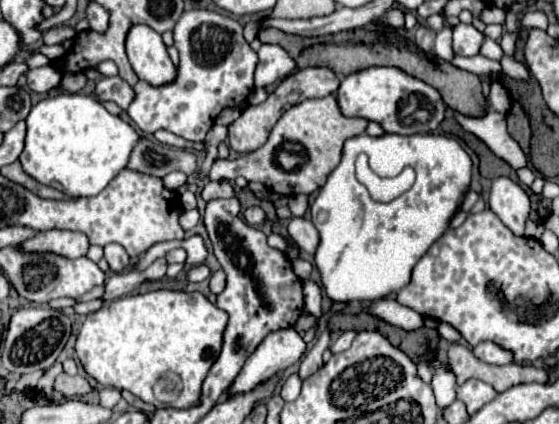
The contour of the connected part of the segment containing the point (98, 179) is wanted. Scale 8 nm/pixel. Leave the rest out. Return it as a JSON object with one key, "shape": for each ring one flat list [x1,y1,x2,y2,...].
{"shape":[[58,94,52,98,40,100,36,106,32,106,28,118,26,118,26,140,24,150,20,154,22,168,28,176,38,180,40,184,52,186,72,198,80,196,96,196,102,192,108,182,126,168,128,156,132,148,136,146,140,134,124,122,120,116,110,114,98,100,84,94]]}

